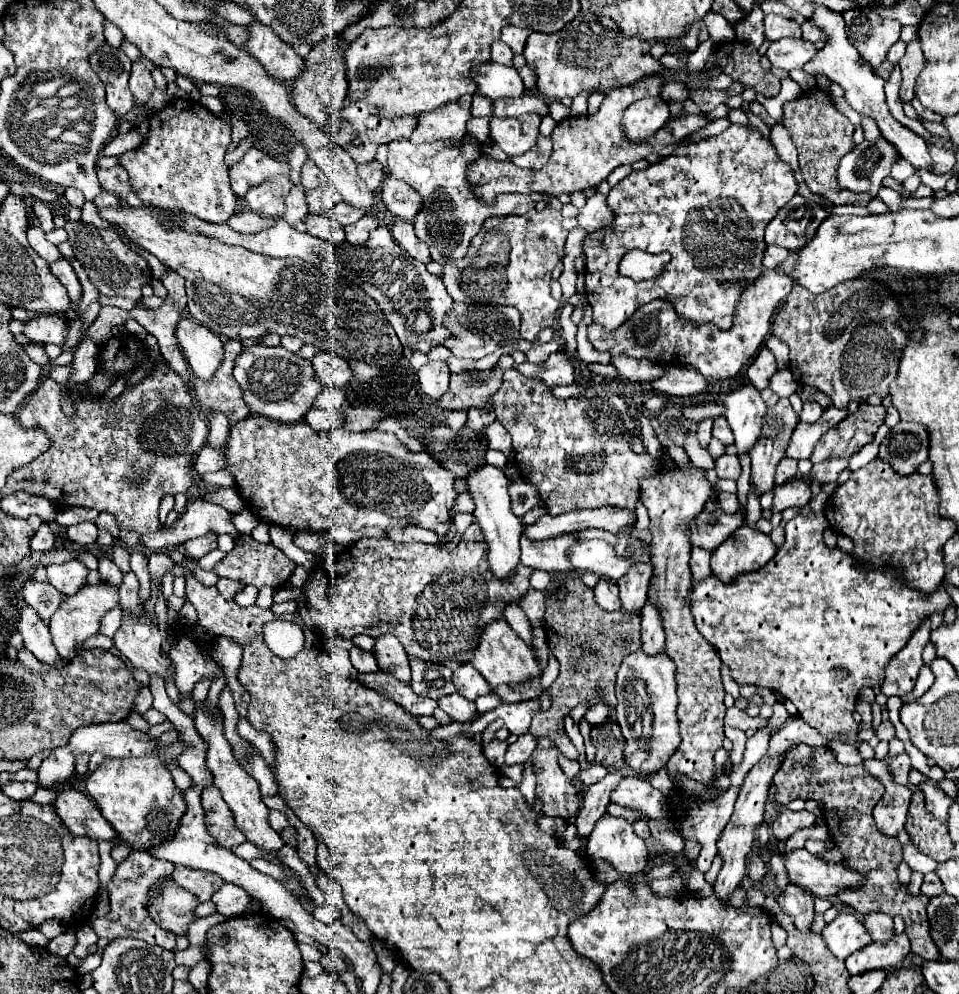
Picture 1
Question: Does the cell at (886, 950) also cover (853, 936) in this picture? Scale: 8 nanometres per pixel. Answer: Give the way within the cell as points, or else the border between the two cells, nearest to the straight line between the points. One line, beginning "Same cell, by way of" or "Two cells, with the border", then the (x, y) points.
Two cells, with the border (845, 960), (847, 957), (853, 955), (853, 953), (859, 952), (859, 949), (863, 949), (863, 947), (870, 945), (874, 940)

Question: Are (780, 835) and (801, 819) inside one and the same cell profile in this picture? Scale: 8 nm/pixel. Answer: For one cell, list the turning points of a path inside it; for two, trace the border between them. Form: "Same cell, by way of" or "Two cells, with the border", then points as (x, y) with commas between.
Same cell, by way of (790, 825)

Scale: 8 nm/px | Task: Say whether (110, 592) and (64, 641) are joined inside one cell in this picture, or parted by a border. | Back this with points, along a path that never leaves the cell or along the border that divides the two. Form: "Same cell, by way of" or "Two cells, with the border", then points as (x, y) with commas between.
Same cell, by way of (84, 614)

